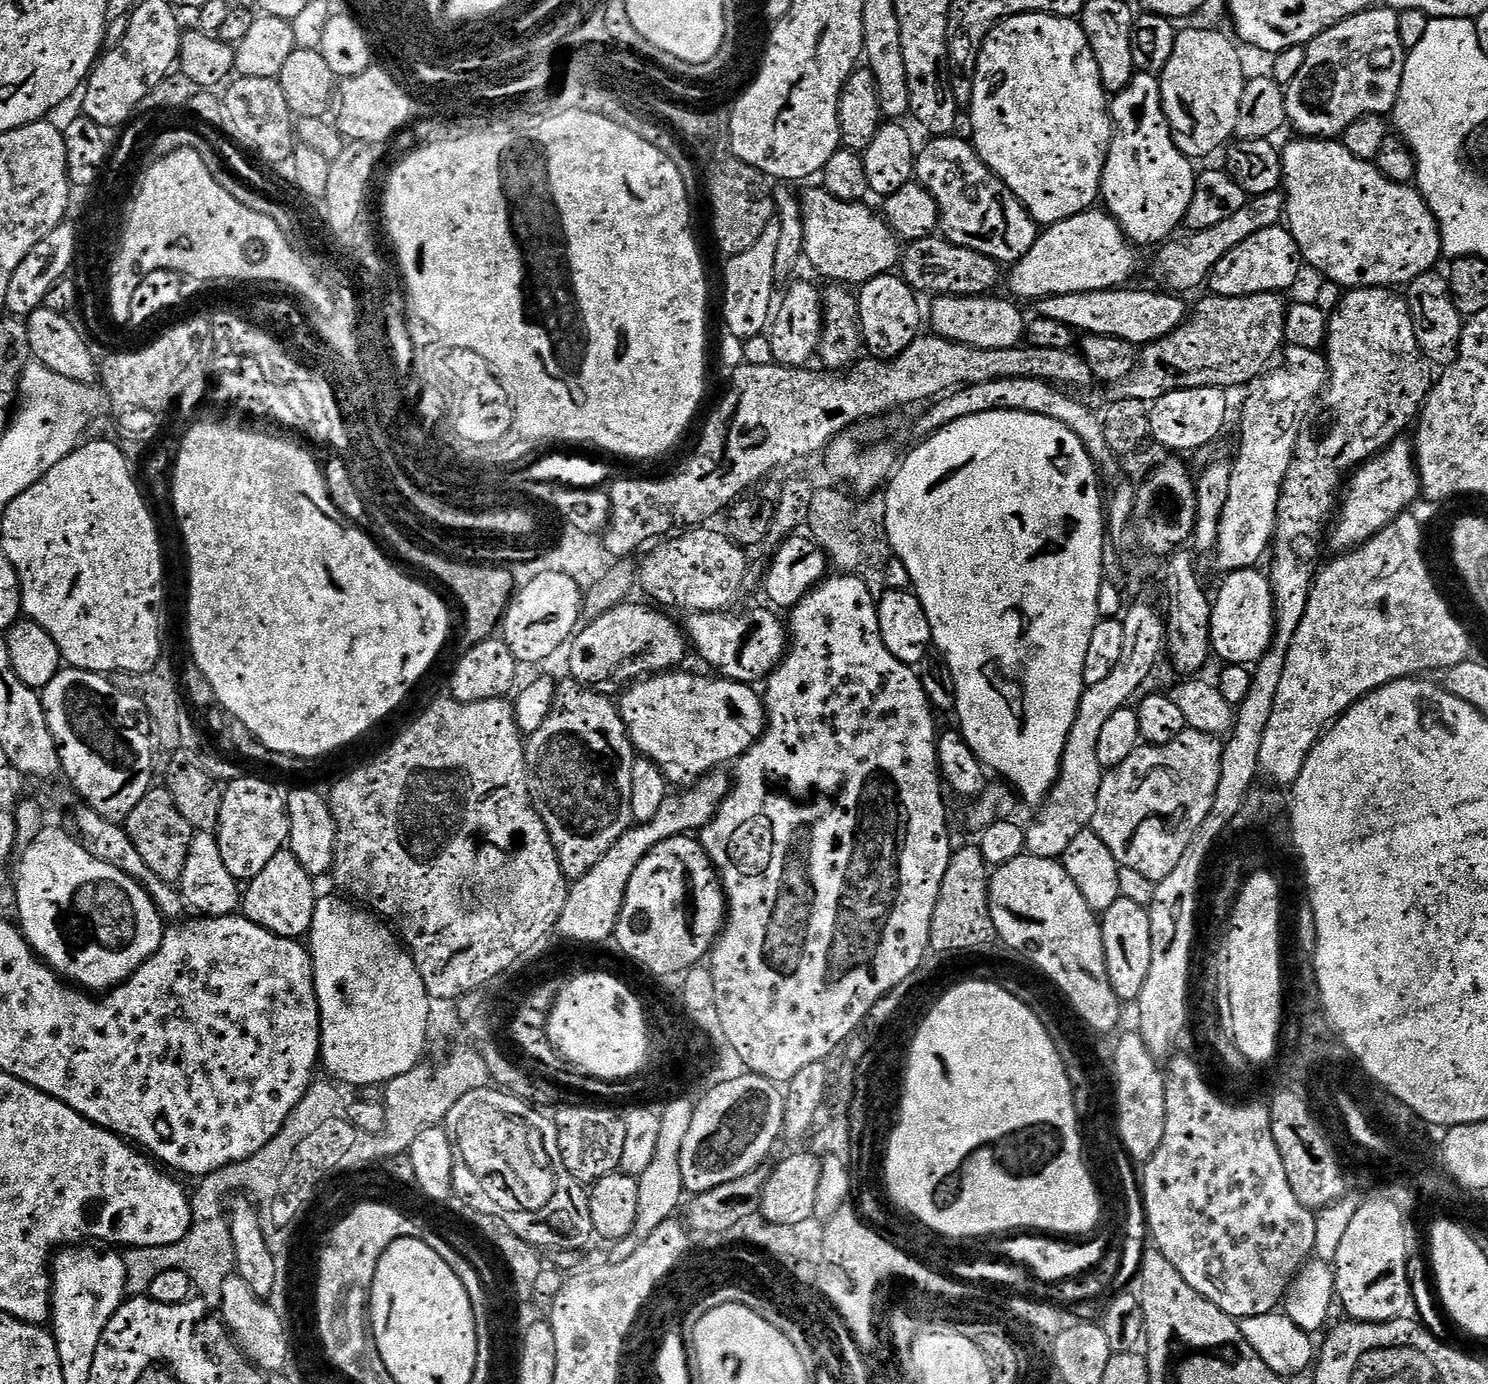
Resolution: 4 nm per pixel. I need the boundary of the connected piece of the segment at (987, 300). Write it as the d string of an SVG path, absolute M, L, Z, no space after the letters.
M992 294L935 297L931 301L931 331L944 340L953 340L982 350L1006 350L1017 347L1026 336L1026 316L1011 304L1011 299L995 300L996 298Z

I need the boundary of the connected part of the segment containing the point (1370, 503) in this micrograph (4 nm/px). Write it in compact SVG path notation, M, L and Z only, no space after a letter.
M1401 438L1383 452L1367 460L1352 473L1342 492L1342 503L1330 528L1333 553L1351 552L1374 538L1386 526L1405 515L1408 508L1421 495L1420 478L1414 463L1414 448L1407 439Z

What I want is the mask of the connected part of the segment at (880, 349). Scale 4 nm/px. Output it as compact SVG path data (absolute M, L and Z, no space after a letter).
M889 274L874 278L863 285L858 292L860 305L860 335L865 349L868 348L873 357L881 360L891 360L902 354L910 342L921 335L920 304L917 293L899 275Z

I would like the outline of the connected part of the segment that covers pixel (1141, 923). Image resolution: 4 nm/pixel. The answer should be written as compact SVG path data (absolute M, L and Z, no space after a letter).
M1120 898L1102 914L1100 920L1102 930L1102 946L1106 954L1106 974L1110 978L1110 986L1114 994L1122 1002L1135 1002L1140 999L1140 991L1146 982L1146 974L1150 974L1150 914L1148 909L1138 906L1138 902L1130 902L1130 898Z

